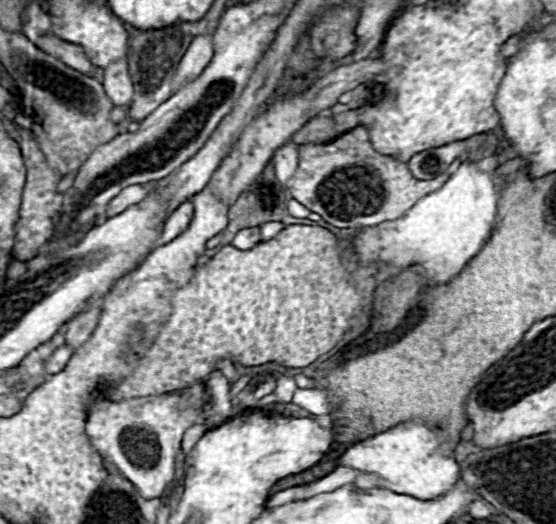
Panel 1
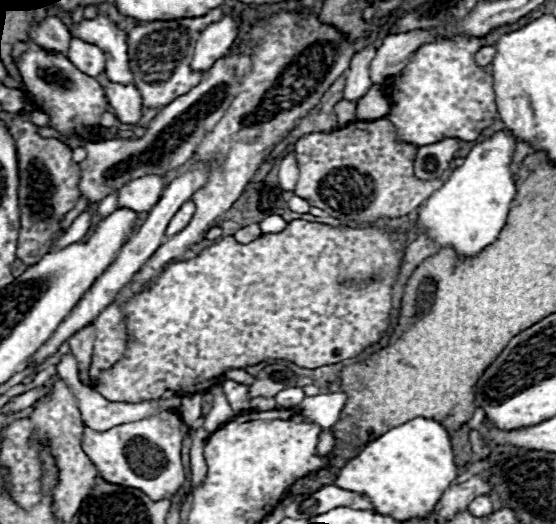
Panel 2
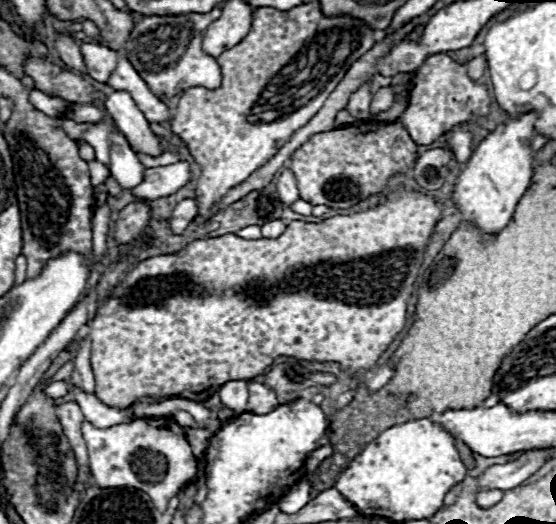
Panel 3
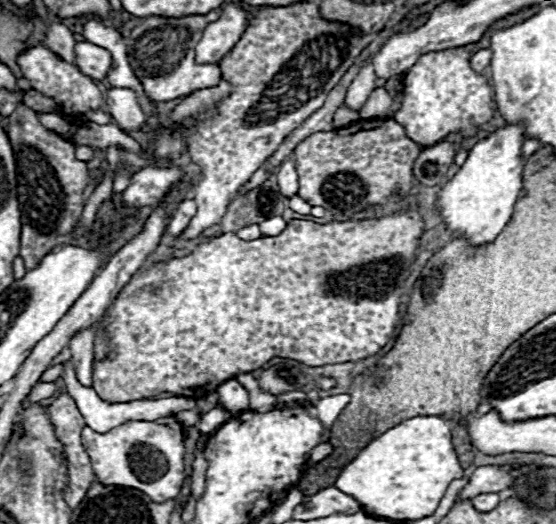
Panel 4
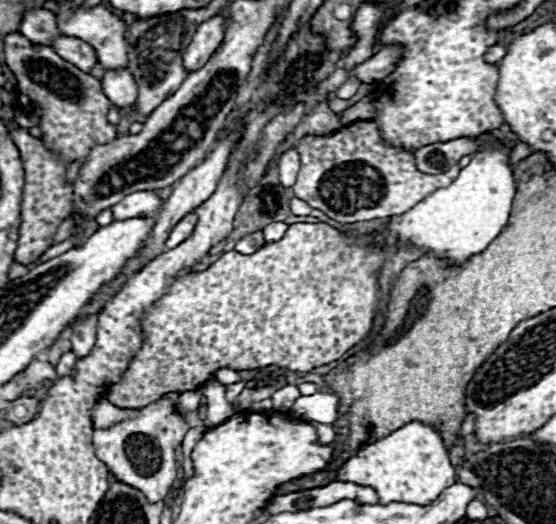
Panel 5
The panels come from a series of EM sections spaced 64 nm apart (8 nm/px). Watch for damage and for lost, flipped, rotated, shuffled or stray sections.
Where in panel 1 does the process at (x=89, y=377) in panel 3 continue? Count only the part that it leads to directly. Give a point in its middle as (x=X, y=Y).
(x=78, y=331)

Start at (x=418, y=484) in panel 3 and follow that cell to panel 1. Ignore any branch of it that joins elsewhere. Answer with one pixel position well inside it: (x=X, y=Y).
(x=408, y=460)

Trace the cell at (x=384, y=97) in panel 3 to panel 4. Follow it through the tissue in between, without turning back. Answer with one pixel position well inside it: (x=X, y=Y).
(x=378, y=105)

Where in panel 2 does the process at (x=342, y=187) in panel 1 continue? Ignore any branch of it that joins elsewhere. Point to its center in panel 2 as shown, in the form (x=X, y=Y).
(x=361, y=172)

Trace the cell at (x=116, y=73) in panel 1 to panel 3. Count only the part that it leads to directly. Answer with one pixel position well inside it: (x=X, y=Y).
(x=121, y=106)

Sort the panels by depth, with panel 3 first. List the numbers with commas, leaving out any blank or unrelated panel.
3, 4, 2, 5, 1

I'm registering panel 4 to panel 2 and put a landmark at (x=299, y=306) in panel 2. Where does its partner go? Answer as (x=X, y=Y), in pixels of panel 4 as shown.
(x=299, y=306)

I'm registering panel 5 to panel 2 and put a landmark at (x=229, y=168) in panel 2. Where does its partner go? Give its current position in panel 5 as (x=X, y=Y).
(x=230, y=175)

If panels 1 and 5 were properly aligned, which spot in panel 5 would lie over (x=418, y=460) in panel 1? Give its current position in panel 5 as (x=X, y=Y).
(x=415, y=466)

